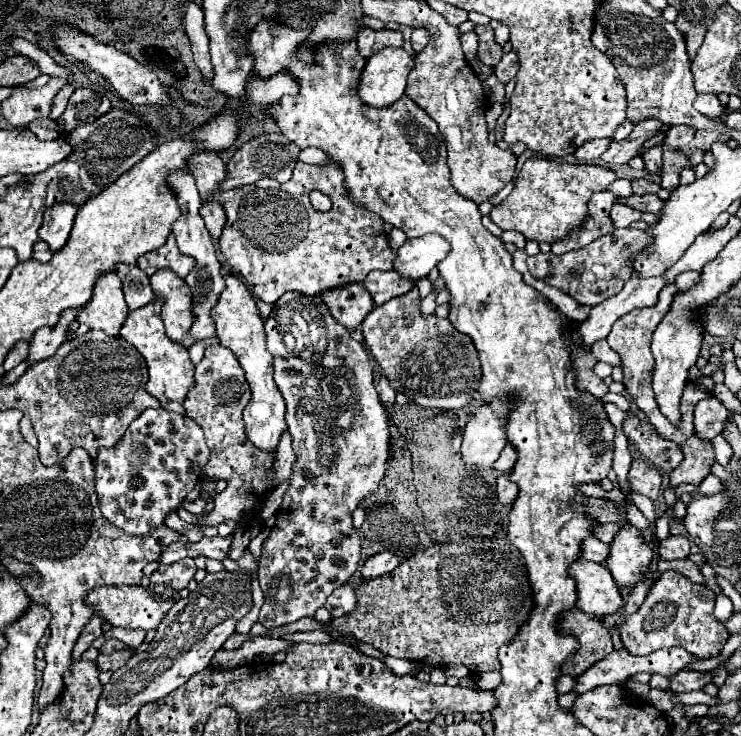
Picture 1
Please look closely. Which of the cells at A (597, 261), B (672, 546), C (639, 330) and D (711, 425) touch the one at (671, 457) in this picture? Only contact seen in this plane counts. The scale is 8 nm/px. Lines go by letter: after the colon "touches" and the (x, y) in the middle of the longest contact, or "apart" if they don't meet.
A: apart
B: apart
C: touches (659, 434)
D: apart

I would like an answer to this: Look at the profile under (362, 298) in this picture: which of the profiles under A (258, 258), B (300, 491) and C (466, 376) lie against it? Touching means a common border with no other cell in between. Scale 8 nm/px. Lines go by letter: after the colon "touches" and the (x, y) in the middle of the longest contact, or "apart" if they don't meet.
A: touches (340, 287)
B: touches (333, 316)
C: touches (367, 315)

